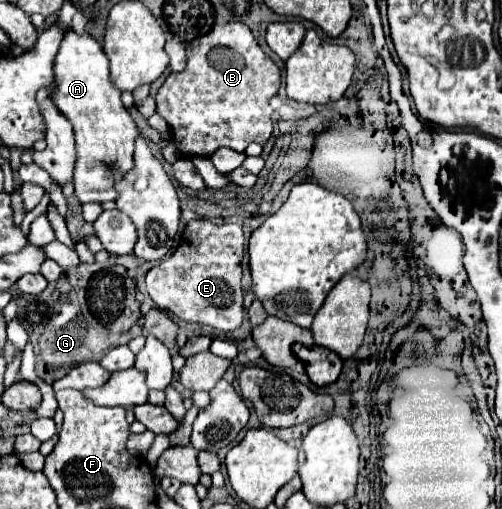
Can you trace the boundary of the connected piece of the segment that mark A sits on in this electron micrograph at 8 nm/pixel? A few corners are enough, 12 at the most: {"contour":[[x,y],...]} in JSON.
{"contour":[[68,30],[52,102],[74,126],[74,194],[114,200],[138,128],[88,32]]}

